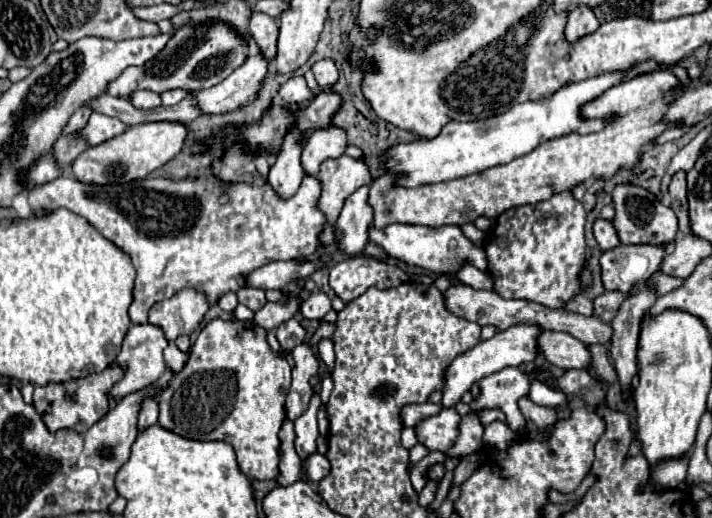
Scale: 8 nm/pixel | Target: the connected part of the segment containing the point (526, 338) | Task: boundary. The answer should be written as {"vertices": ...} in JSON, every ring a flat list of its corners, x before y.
{"vertices":[[516,324,508,330,502,330,502,332,496,332,490,340,482,340,480,344,476,344,472,350,464,352,462,356,458,356,448,372,446,372,446,390,444,390,444,398,442,398,442,406,444,408,450,408,450,406,456,406,460,402,460,396,464,392,470,390,470,386,474,382,478,382,482,376,486,374,492,374,492,372,498,372,502,368,508,368,508,366,522,366,526,362,534,362,540,352,536,352,536,336,540,336,542,328,536,328,536,324]]}

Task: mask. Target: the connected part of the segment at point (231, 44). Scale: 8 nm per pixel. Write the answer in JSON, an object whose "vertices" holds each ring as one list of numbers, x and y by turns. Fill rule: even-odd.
{"vertices":[[214,22,208,26,184,26,174,32,166,48,148,60,148,64,136,68,126,68,116,80,112,80,106,88,108,94,118,98,132,100,132,92,136,90,152,90,152,92,166,92,174,88,182,88,188,92,198,92,200,88,212,88,230,76,240,64,244,64,248,56,248,40,234,34,234,30,222,22]]}

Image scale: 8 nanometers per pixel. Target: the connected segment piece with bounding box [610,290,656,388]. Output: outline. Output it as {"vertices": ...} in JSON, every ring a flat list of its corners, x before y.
{"vertices":[[650,290,628,296,622,302,620,312,612,320,614,336,612,336,612,344,610,344,610,354,614,360,614,368,618,372,620,384,624,388,630,386,632,376,638,372,636,350,638,350,640,324,642,324,642,318,646,316,648,308,654,304,654,300,656,300,656,294]]}

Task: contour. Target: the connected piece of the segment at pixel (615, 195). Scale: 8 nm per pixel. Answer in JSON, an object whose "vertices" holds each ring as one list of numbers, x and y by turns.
{"vertices":[[616,184,612,192,612,204,616,210,614,228,622,244,666,244,674,242,678,232,678,220,670,206,664,206,650,190,636,184]]}

